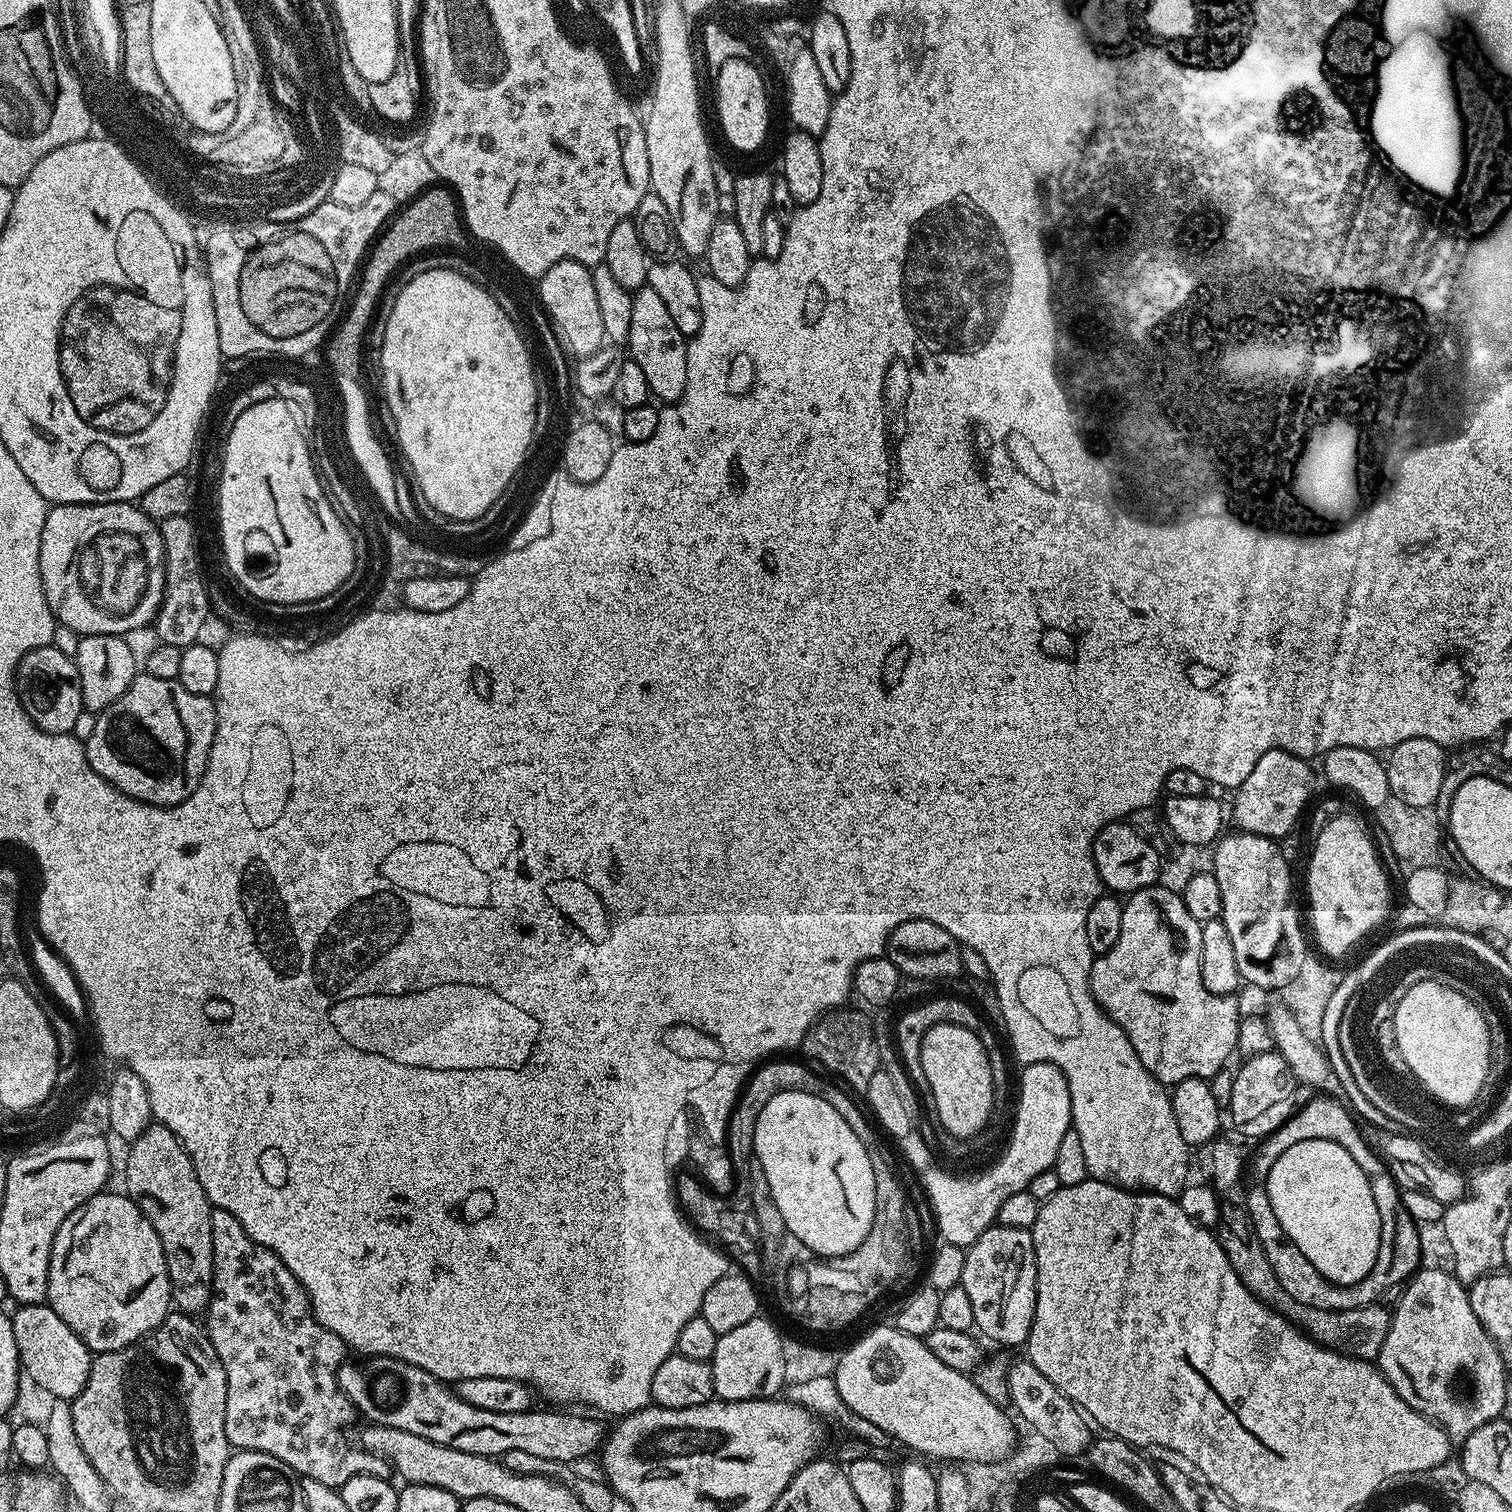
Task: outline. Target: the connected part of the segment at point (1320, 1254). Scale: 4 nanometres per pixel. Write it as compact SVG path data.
M1307 1140L1306 1142L1298 1142L1294 1146L1290 1146L1290 1150L1286 1150L1286 1154L1282 1154L1282 1158L1278 1158L1278 1162L1274 1162L1274 1166L1270 1170L1266 1189L1269 1196L1269 1204L1273 1207L1274 1214L1277 1215L1282 1230L1291 1238L1292 1244L1298 1246L1298 1250L1302 1250L1302 1254L1306 1254L1306 1258L1310 1258L1310 1266L1314 1266L1314 1270L1318 1270L1318 1274L1322 1274L1331 1284L1343 1286L1345 1284L1362 1282L1363 1279L1366 1279L1372 1273L1379 1254L1378 1246L1381 1243L1378 1192L1377 1189L1372 1188L1370 1182L1366 1182L1366 1174L1362 1174L1362 1166L1358 1166L1358 1162L1354 1162L1354 1158L1350 1158L1350 1154L1341 1144L1330 1142L1329 1140Z

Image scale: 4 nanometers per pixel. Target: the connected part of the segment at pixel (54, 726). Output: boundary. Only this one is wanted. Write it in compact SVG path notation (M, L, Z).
M54 647L35 648L25 652L20 660L20 665L16 668L16 692L20 695L20 704L26 714L37 724L43 732L50 734L69 734L72 728L80 720L80 715L85 715L84 699L82 698L82 682L78 678L75 659L62 650Z

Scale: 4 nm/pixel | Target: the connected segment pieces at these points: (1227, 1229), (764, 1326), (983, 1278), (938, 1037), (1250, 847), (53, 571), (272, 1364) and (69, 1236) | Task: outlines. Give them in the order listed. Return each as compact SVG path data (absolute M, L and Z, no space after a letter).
M1246 1214L1240 1216L1219 1217L1214 1232L1220 1235L1220 1244L1224 1247L1224 1256L1228 1259L1231 1275L1237 1276L1244 1283L1245 1293L1251 1294L1261 1305L1267 1306L1273 1313L1281 1312L1285 1321L1291 1322L1305 1336L1313 1339L1325 1348L1353 1356L1356 1360L1375 1361L1386 1342L1386 1334L1392 1325L1392 1312L1383 1308L1383 1303L1367 1304L1364 1308L1355 1308L1345 1312L1318 1310L1290 1298L1286 1290L1282 1290L1282 1282L1278 1282L1278 1274L1274 1274L1274 1266L1270 1266L1270 1258L1266 1258L1266 1250L1255 1234L1254 1223Z
M757 1318L750 1322L742 1322L729 1332L717 1335L714 1354L711 1358L712 1373L714 1374L714 1390L721 1400L762 1400L777 1395L780 1387L785 1387L784 1363L782 1362L782 1342L785 1337L770 1321Z
M997 1222L985 1230L973 1244L968 1245L964 1254L960 1287L966 1290L970 1303L974 1305L976 1328L981 1337L989 1336L990 1339L997 1340L1000 1344L1027 1345L1036 1313L1035 1275L1036 1255L1032 1233L1029 1229L1015 1228Z
M953 1024L930 1026L920 1047L922 1074L929 1083L928 1096L937 1106L938 1118L950 1135L967 1141L976 1136L994 1116L992 1078L987 1047L976 1032Z
M1232 830L1221 835L1212 852L1210 870L1222 890L1220 919L1230 933L1238 974L1245 985L1283 990L1309 955L1300 929L1300 916L1292 905L1293 873L1282 858L1279 843L1271 836Z
M111 500L108 504L58 504L49 507L46 514L46 526L42 526L42 546L40 547L40 577L42 590L46 594L46 602L52 615L59 623L70 626L70 630L79 632L81 636L90 634L114 634L127 637L128 632L136 632L153 623L156 612L164 600L164 547L160 525L145 514L139 506L132 502Z
M213 1208L212 1217L210 1218L210 1230L212 1231L212 1241L214 1242L214 1266L212 1267L212 1301L208 1303L206 1309L206 1317L208 1316L206 1335L226 1370L226 1382L228 1383L228 1393L226 1394L226 1438L229 1445L241 1452L270 1454L282 1462L286 1462L286 1466L290 1466L297 1476L305 1480L322 1482L326 1486L337 1490L346 1482L350 1482L350 1478L358 1478L359 1476L377 1476L383 1480L389 1479L390 1465L387 1460L383 1460L380 1456L375 1456L373 1452L364 1451L353 1441L352 1445L340 1433L352 1419L357 1419L358 1416L356 1409L352 1407L350 1398L346 1398L346 1394L340 1389L340 1383L336 1377L340 1365L345 1363L346 1357L349 1355L350 1349L348 1345L344 1343L342 1338L338 1338L338 1334L326 1330L316 1321L308 1291L304 1289L302 1282L298 1282L298 1278L294 1278L294 1274L282 1262L282 1258L278 1258L278 1254L274 1254L266 1246L256 1244L254 1238L250 1238L250 1234L246 1234L246 1230L242 1230L242 1222L238 1222L238 1218L234 1218L234 1214L230 1214L221 1208Z
M111 1190L100 1192L96 1196L90 1197L86 1202L82 1202L82 1206L78 1206L78 1210L71 1212L66 1218L66 1222L62 1222L58 1226L58 1234L54 1234L54 1246L50 1250L50 1274L48 1275L48 1298L46 1303L48 1307L54 1310L54 1314L58 1314L58 1318L62 1318L62 1322L66 1322L66 1326L70 1326L70 1330L74 1330L74 1334L78 1334L80 1341L93 1354L122 1350L126 1346L138 1342L149 1332L156 1331L156 1327L168 1317L173 1302L162 1242L158 1238L152 1223L144 1217L140 1207L127 1194L120 1193L119 1196L118 1193L111 1192Z

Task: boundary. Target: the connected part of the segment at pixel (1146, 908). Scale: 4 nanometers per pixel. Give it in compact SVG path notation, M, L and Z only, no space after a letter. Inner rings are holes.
M1160 887L1143 888L1142 890L1131 893L1123 901L1122 934L1118 934L1118 942L1114 942L1114 946L1110 946L1110 950L1099 953L1092 961L1092 969L1090 970L1090 990L1092 991L1092 998L1099 1004L1101 1011L1107 1013L1113 1022L1123 1030L1126 1038L1130 1038L1130 1046L1134 1046L1138 1058L1142 1058L1142 1066L1146 1066L1146 1070L1150 1070L1150 1074L1154 1079L1159 1080L1161 1084L1175 1086L1183 1082L1186 1078L1198 1078L1199 1080L1211 1081L1214 1074L1225 1071L1227 1064L1224 1063L1231 1056L1234 1056L1236 1052L1238 1026L1240 1025L1242 1009L1236 1005L1236 1002L1238 1002L1236 996L1210 994L1210 990L1206 990L1206 986L1202 986L1202 974L1200 973L1200 959L1202 958L1201 925L1190 915L1190 910L1186 910L1186 902L1179 891L1171 892L1168 888Z

